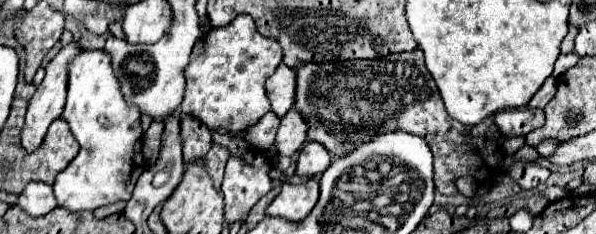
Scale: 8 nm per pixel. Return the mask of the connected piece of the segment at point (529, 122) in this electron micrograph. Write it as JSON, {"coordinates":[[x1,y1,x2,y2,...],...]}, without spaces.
{"coordinates":[[512,109,512,111,500,111,496,115,496,125,500,127,500,133,506,137,514,135,528,135,530,131,542,127,544,123,544,111,542,109]]}

